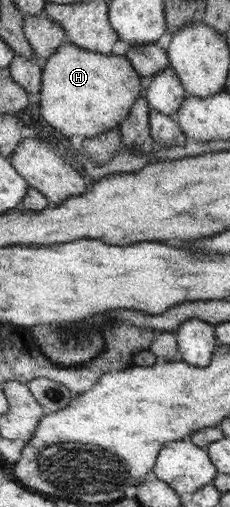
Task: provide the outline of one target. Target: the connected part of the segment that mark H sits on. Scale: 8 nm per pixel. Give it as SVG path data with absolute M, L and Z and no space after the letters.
M69 40L42 63L40 114L43 121L68 138L83 136L88 139L117 129L130 117L143 90L138 72L124 55L87 51Z

